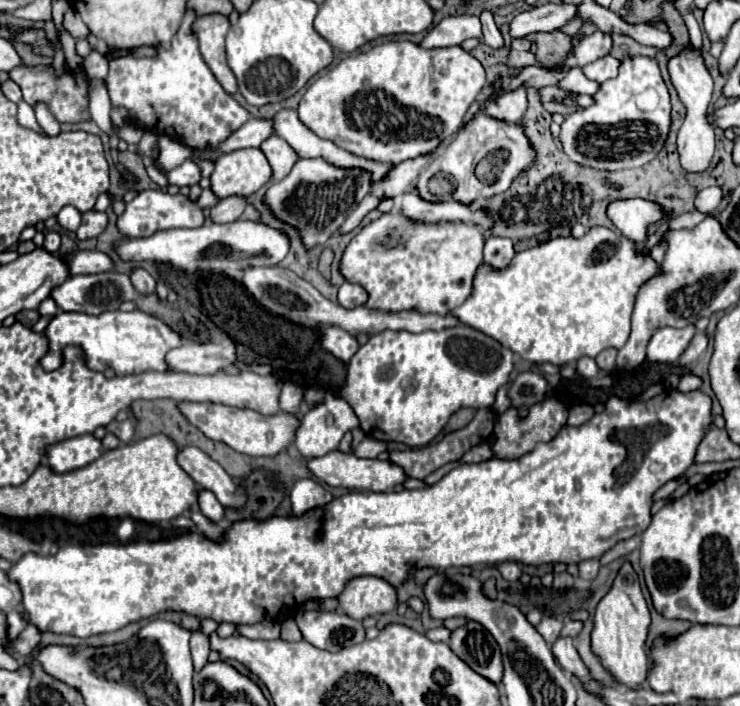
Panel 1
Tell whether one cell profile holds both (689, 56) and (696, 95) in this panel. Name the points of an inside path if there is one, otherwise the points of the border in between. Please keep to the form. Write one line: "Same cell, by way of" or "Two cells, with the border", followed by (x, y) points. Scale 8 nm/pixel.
Same cell, by way of (695, 76)

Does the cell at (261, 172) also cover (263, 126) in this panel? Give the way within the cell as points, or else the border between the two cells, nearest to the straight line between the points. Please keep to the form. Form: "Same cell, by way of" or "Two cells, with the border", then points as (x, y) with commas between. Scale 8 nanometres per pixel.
Two cells, with the border (215, 161), (218, 157), (220, 157), (220, 155), (235, 151), (236, 149), (256, 147), (260, 148)

